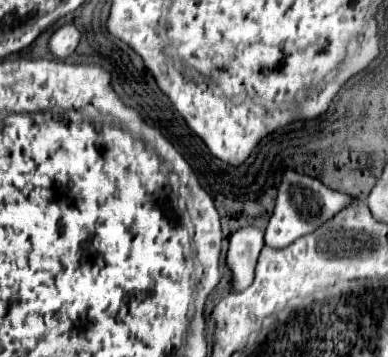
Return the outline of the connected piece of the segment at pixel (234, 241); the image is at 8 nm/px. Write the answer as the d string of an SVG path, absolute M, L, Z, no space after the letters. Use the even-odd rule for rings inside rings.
M245 225L229 239L227 265L233 271L233 289L241 291L247 283L253 283L259 253L263 249L263 231L255 225Z

